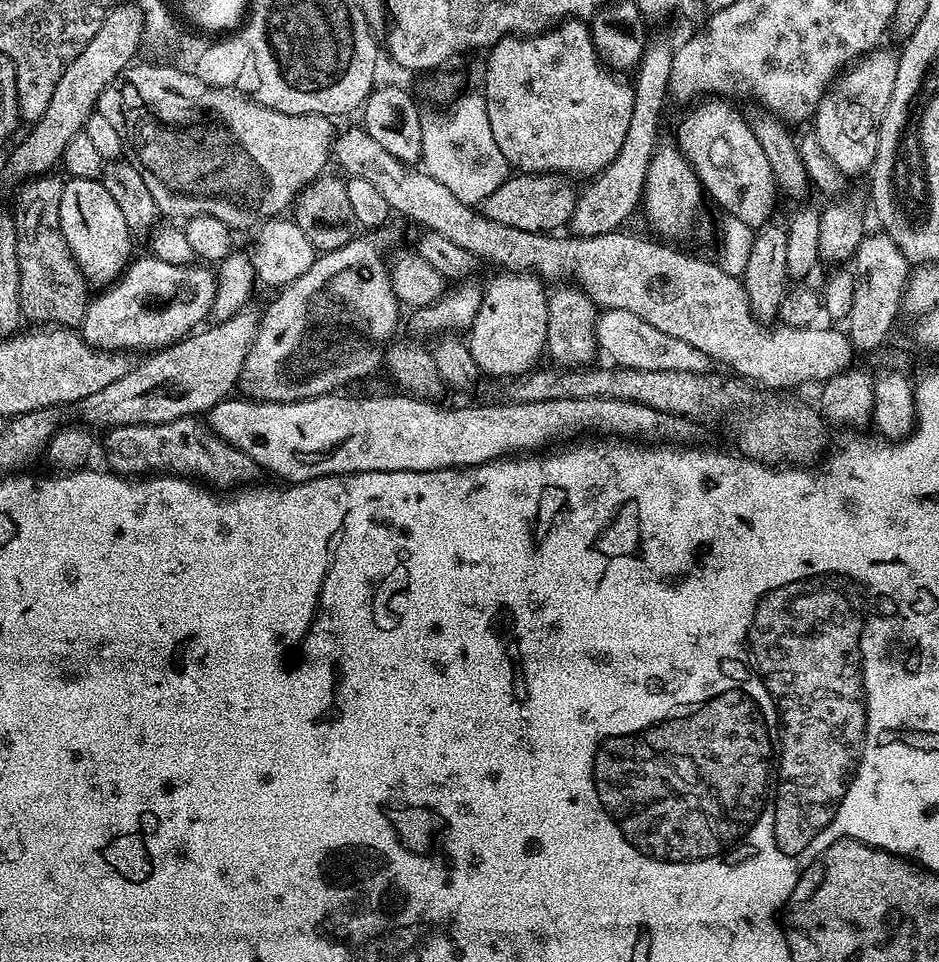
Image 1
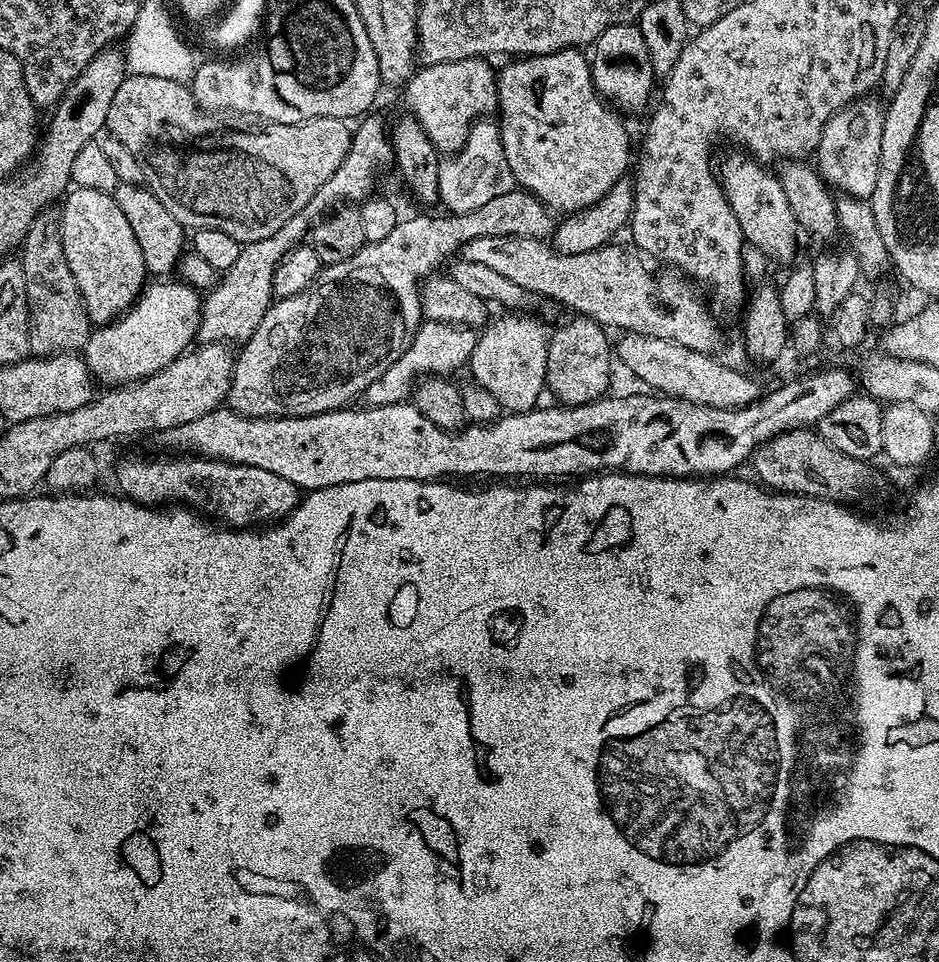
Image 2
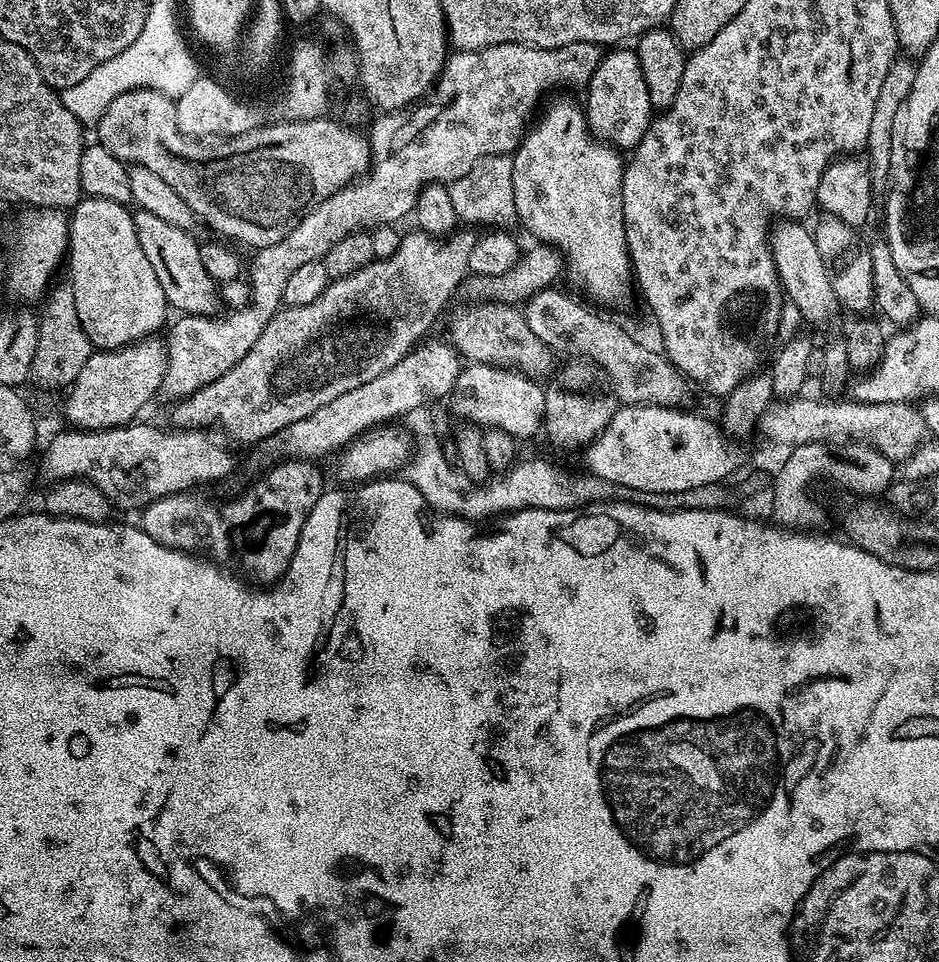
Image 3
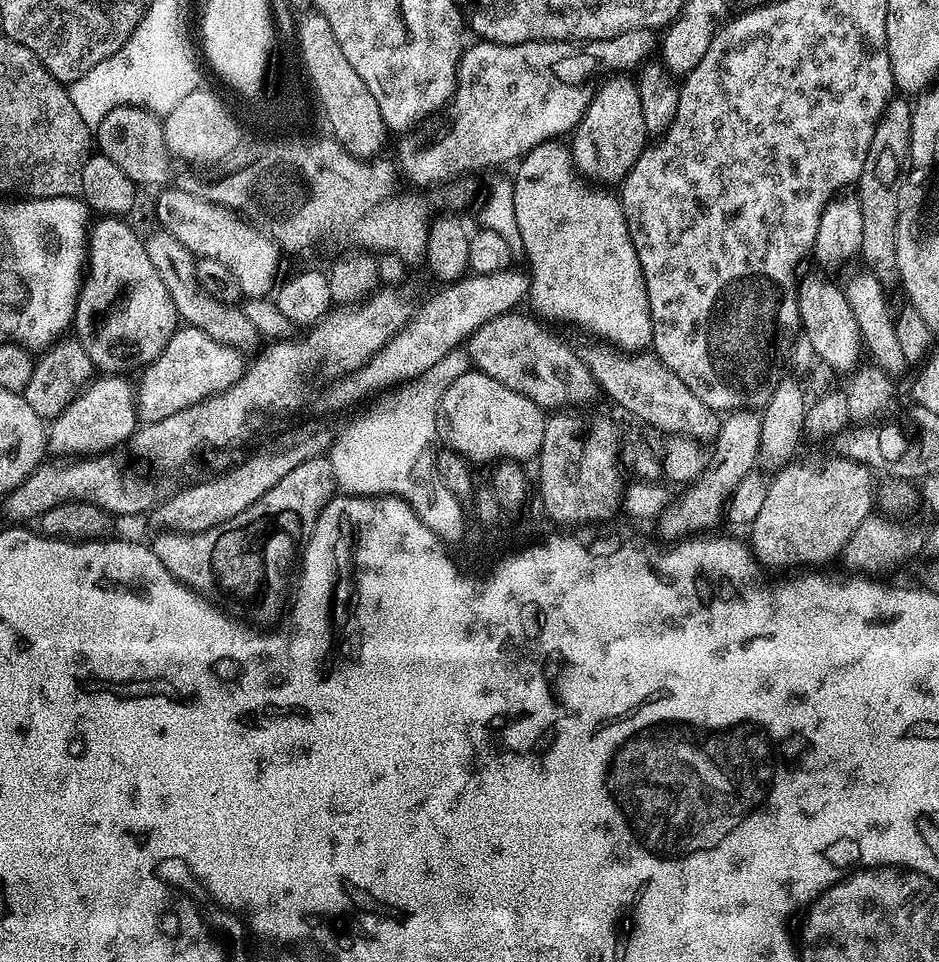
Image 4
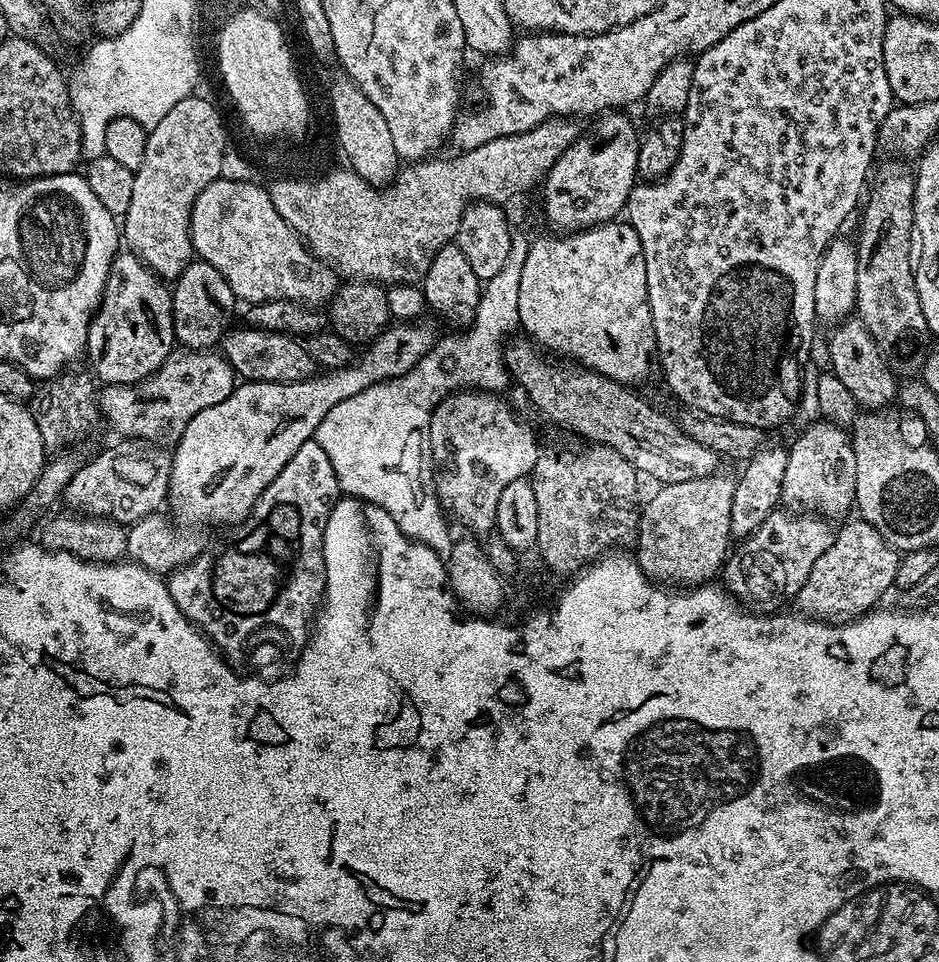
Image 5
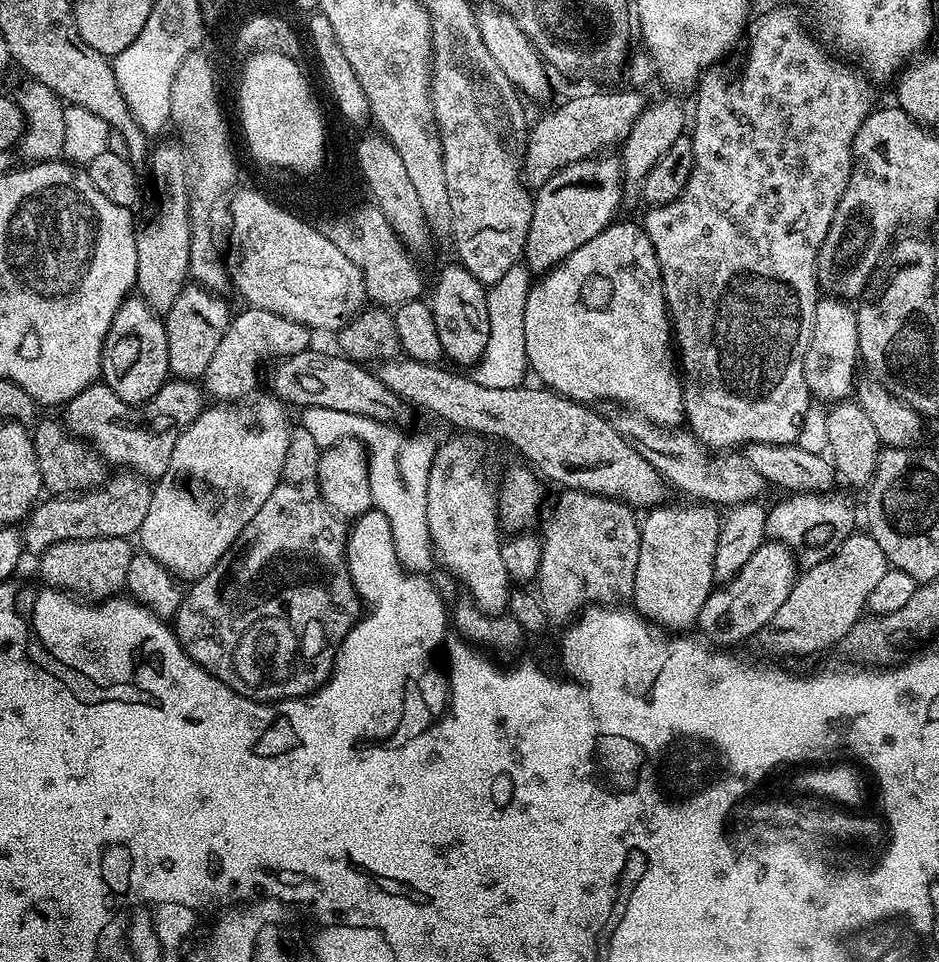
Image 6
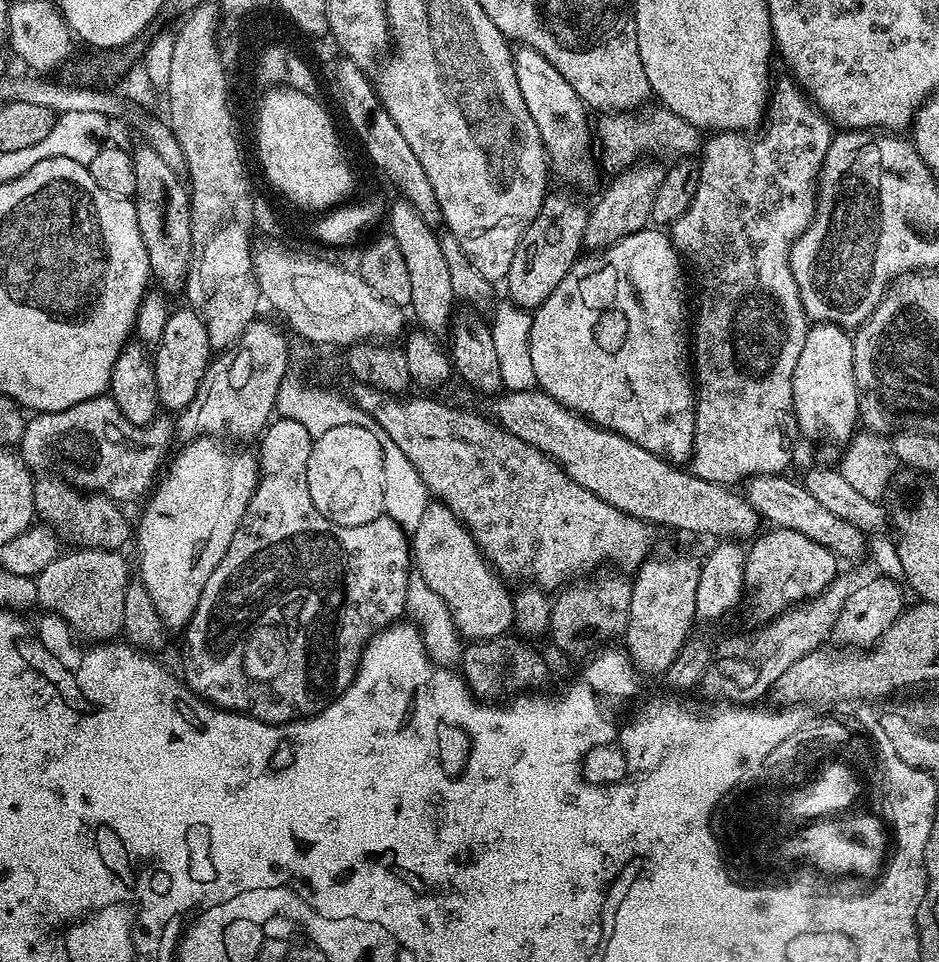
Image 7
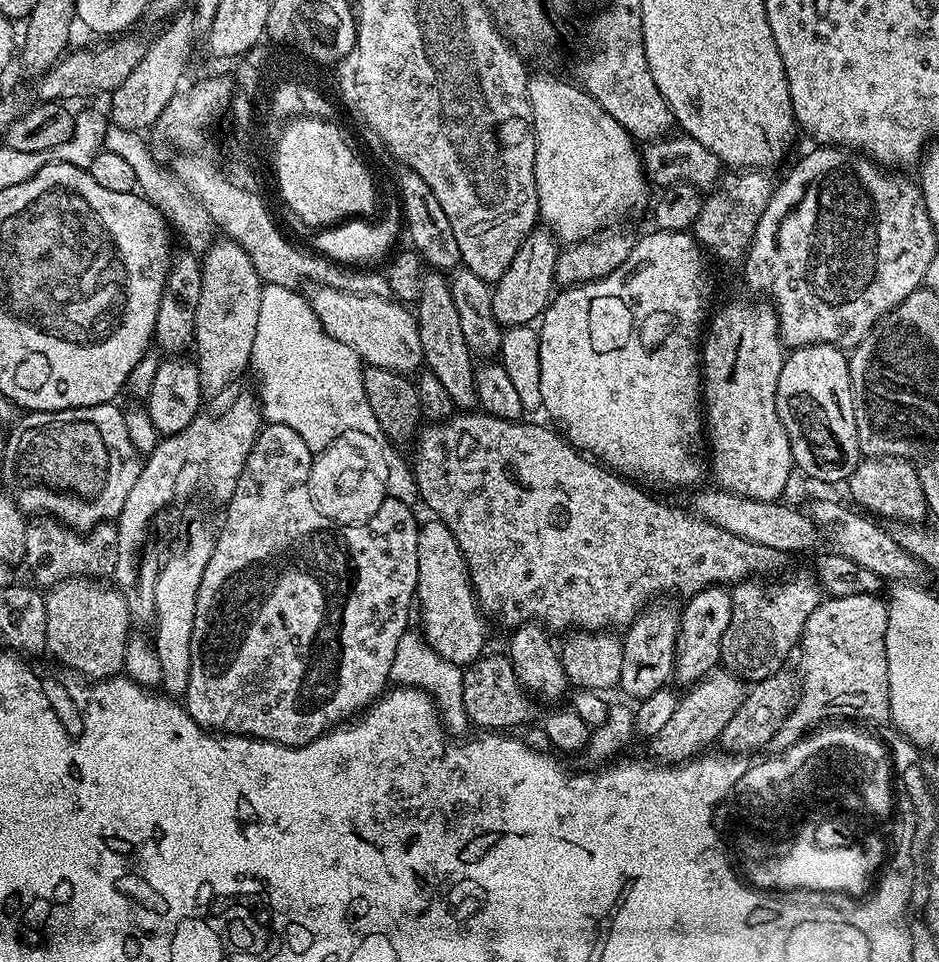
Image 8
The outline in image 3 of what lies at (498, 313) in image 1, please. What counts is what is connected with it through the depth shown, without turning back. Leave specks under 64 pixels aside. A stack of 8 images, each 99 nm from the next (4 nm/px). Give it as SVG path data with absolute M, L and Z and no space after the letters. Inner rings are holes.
M465 363L458 374L458 382L454 382L450 403L454 411L460 415L461 421L477 426L495 426L498 430L506 430L506 434L523 438L541 431L544 423L544 390L545 385L539 379L525 376L523 372L514 372L511 368L500 368L496 364Z

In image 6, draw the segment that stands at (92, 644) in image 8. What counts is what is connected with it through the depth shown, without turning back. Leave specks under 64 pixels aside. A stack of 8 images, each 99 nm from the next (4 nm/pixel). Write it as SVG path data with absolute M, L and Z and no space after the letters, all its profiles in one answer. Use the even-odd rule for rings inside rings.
M90 538L67 540L50 546L39 553L40 576L49 588L71 590L84 598L104 598L116 594L126 585L126 570L130 570L130 558L134 554L125 538Z

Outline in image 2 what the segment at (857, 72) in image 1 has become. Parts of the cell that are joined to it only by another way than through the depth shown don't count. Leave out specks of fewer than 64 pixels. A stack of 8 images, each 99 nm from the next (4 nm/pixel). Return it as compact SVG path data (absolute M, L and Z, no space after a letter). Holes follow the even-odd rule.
M876 98L853 100L826 122L814 153L814 164L829 189L867 201L878 186L878 166L882 158L882 130L885 105Z

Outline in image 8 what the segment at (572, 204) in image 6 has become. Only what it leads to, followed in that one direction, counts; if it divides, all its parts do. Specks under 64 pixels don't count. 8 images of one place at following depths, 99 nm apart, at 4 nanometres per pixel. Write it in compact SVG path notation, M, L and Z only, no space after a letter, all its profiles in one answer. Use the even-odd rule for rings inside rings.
M543 226L533 228L522 246L518 246L514 262L510 262L506 274L502 274L502 278L495 281L492 290L494 318L501 329L515 328L517 324L531 325L543 316L544 309L548 307L557 287L556 259L560 250L561 245L556 237Z

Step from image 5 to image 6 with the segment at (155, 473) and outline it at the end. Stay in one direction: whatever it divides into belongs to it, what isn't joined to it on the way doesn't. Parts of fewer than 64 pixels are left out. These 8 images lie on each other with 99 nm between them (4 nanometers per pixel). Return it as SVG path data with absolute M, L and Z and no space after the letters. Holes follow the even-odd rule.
M116 470L107 477L104 483L79 494L56 494L47 500L41 499L28 514L23 525L24 547L29 553L45 552L50 546L67 540L89 540L90 538L132 538L137 535L146 518L146 510L150 510L150 498L153 485L145 477L137 476L131 470Z

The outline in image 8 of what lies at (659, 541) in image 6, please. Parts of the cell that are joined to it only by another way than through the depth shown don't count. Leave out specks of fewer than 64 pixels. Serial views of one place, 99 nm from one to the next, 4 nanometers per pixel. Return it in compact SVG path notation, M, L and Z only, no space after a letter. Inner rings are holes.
M656 602L644 609L631 624L627 625L622 639L622 674L619 691L624 691L629 701L639 702L650 698L654 690L665 687L673 679L676 666L676 635L680 629L677 609Z

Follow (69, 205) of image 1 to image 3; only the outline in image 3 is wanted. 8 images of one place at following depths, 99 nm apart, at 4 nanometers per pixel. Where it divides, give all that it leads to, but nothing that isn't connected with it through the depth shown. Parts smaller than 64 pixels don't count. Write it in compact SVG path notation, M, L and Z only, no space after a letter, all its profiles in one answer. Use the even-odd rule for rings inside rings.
M84 196L68 216L68 250L66 253L67 283L74 294L74 306L78 310L78 322L86 330L93 349L111 350L124 348L137 340L147 340L160 327L165 327L164 319L170 313L166 294L162 294L162 285L154 275L154 269L142 251L142 242L138 242L138 233L134 230L134 218L127 207L106 198Z

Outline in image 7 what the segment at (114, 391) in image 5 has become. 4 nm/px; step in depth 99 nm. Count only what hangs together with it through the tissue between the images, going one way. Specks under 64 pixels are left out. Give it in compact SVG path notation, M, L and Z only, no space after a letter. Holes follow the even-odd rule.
M105 394L86 402L78 402L78 406L70 406L70 410L33 415L25 423L18 451L33 473L55 474L75 488L85 492L100 492L111 500L125 502L124 500L136 500L140 495L143 497L157 483L165 463L164 455L171 444L174 444L174 424L171 419L157 418L151 424L135 424L124 417L122 410L118 410L111 395Z

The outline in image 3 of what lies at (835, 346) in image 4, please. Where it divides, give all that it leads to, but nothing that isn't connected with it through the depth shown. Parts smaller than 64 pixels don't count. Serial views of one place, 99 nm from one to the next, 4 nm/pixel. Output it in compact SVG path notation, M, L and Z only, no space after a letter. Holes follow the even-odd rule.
M787 218L777 221L769 231L771 256L774 258L785 297L796 303L803 321L808 324L824 324L835 314L838 301L834 286L830 286L830 274L826 274L822 254L818 254L816 237L803 224Z

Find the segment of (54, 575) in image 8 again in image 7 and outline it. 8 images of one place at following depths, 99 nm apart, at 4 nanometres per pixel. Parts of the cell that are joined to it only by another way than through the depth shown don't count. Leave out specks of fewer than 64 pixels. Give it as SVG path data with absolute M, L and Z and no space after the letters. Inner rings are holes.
M44 474L34 483L34 506L36 516L51 528L61 541L76 548L123 549L123 544L133 539L134 524L128 521L121 505L100 492L85 492L55 475Z

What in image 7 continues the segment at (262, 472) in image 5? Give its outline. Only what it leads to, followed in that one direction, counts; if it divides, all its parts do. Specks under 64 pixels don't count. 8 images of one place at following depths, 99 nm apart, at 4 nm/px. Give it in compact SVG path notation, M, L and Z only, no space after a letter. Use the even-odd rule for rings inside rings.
M212 438L190 440L181 448L184 449L177 454L172 465L171 462L167 465L169 476L165 475L147 497L148 509L141 514L140 524L138 520L134 532L134 544L140 547L139 583L150 594L169 630L187 628L198 606L198 598L202 598L202 590L206 590L206 582L210 582L210 574L214 574L214 570L218 570L218 562L226 558L226 550L230 550L230 542L234 542L234 534L244 521L250 498L260 483L260 462L253 453L251 456L248 452L231 452L228 449L231 447Z

